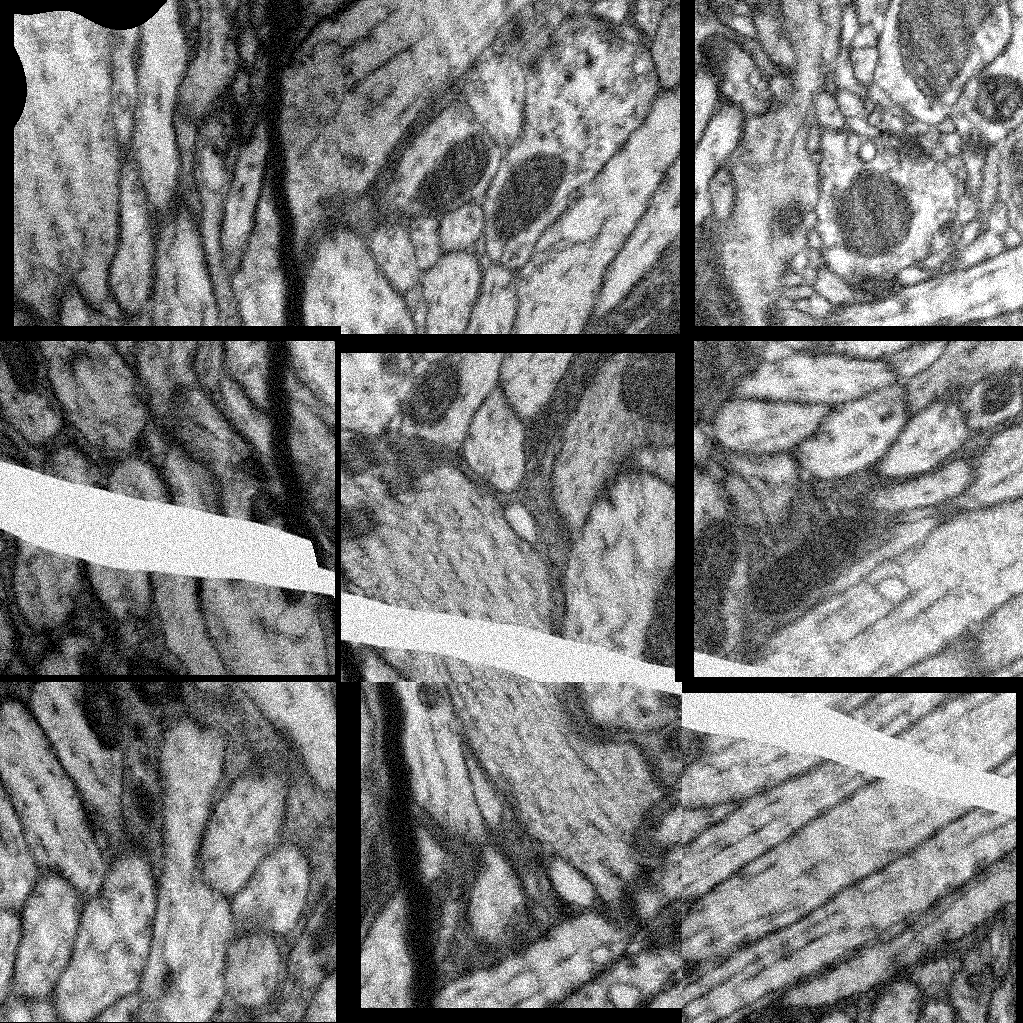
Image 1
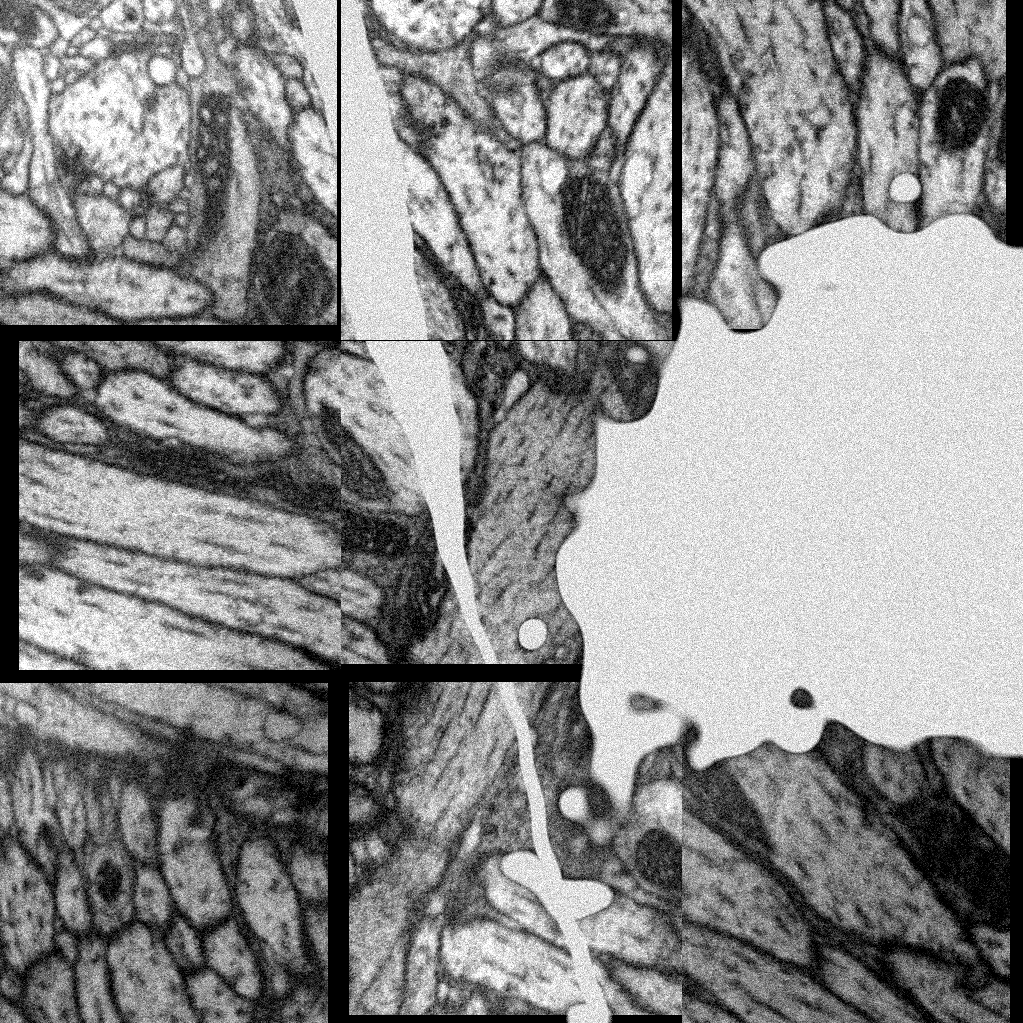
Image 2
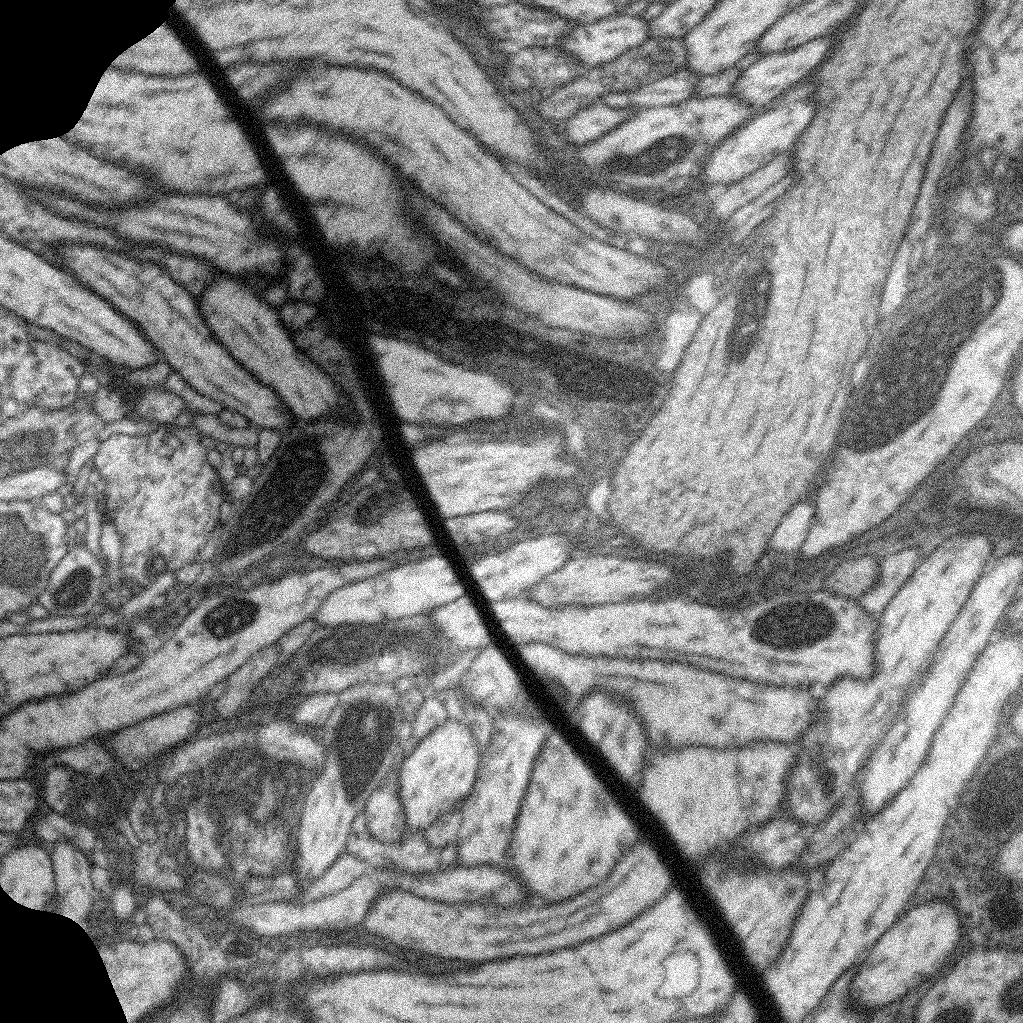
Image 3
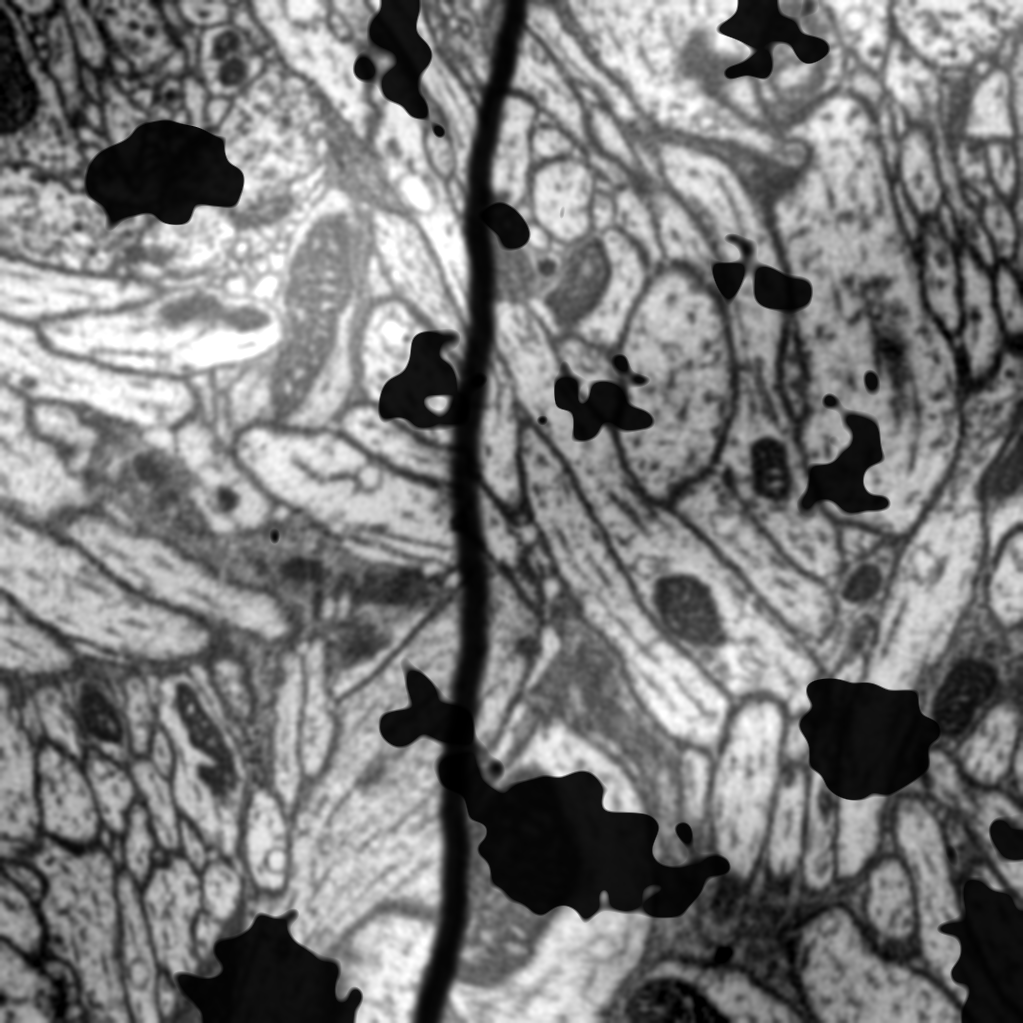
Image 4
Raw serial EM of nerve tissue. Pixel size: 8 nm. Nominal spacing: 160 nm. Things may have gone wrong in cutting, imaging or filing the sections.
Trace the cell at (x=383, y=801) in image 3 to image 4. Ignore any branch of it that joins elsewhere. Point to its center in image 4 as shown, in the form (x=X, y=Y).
(x=548, y=143)

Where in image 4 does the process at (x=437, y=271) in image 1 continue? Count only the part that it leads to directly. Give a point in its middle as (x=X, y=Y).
(x=560, y=195)

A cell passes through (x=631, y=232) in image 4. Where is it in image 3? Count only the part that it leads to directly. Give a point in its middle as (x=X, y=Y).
(x=413, y=854)

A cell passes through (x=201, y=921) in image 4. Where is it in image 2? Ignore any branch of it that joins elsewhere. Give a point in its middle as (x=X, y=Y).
(x=229, y=1017)

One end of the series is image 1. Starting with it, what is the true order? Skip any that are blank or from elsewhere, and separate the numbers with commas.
1, 2, 3, 4

